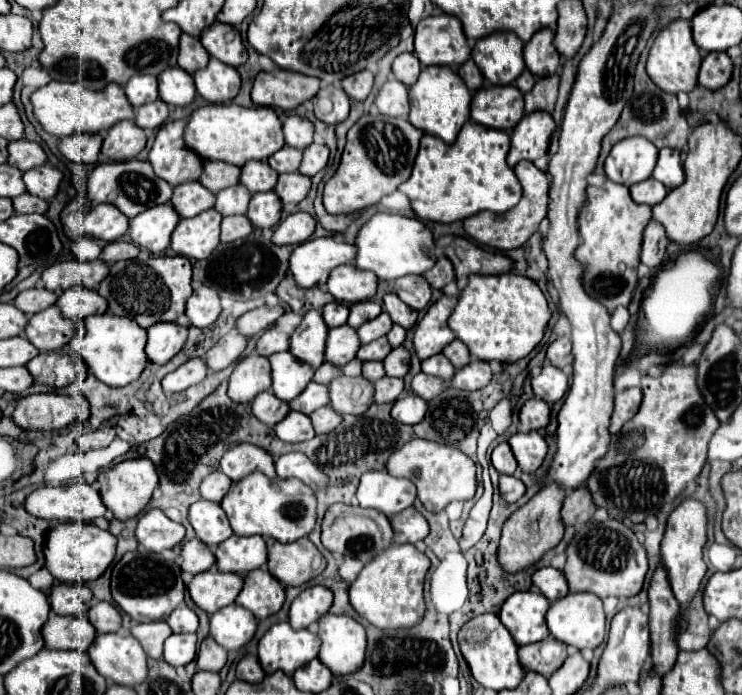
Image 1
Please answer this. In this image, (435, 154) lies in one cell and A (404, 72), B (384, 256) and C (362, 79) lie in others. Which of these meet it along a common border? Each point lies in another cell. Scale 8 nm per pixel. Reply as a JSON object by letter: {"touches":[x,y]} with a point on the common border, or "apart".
{"A":"apart","B":{"touches":[419,218]},"C":"apart"}

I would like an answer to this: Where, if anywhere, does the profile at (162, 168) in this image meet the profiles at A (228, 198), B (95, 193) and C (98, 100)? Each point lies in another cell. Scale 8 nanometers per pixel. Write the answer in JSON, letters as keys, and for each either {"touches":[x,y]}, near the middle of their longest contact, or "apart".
{"A":"apart","B":{"touches":[158,175]},"C":"apart"}

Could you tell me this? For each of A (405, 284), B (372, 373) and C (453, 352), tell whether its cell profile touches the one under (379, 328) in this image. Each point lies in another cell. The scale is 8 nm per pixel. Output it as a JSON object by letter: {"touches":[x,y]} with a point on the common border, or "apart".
{"A":"apart","B":"apart","C":"apart"}

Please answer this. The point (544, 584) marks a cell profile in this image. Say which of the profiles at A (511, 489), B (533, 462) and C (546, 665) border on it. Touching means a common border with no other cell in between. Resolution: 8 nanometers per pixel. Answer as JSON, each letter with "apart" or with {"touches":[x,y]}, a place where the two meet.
{"A":"apart","B":"apart","C":"apart"}

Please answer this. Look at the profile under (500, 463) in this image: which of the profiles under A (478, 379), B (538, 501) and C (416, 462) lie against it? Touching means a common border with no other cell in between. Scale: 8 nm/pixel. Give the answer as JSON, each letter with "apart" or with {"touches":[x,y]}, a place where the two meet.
{"A":"apart","B":"apart","C":"apart"}

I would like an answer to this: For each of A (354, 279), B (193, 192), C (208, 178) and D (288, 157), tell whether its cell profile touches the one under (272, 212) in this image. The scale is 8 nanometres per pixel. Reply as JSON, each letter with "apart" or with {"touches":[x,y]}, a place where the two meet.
{"A":"apart","B":"apart","C":"apart","D":"apart"}

